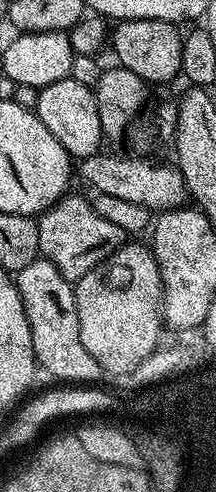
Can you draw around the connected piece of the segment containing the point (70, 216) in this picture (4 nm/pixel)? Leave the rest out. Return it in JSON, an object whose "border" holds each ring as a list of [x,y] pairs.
{"border":[[[74,192],[54,202],[37,218],[39,224],[39,252],[48,258],[69,280],[78,280],[94,266],[100,266],[107,257],[128,241],[129,235],[117,224],[105,220],[85,197]]]}

